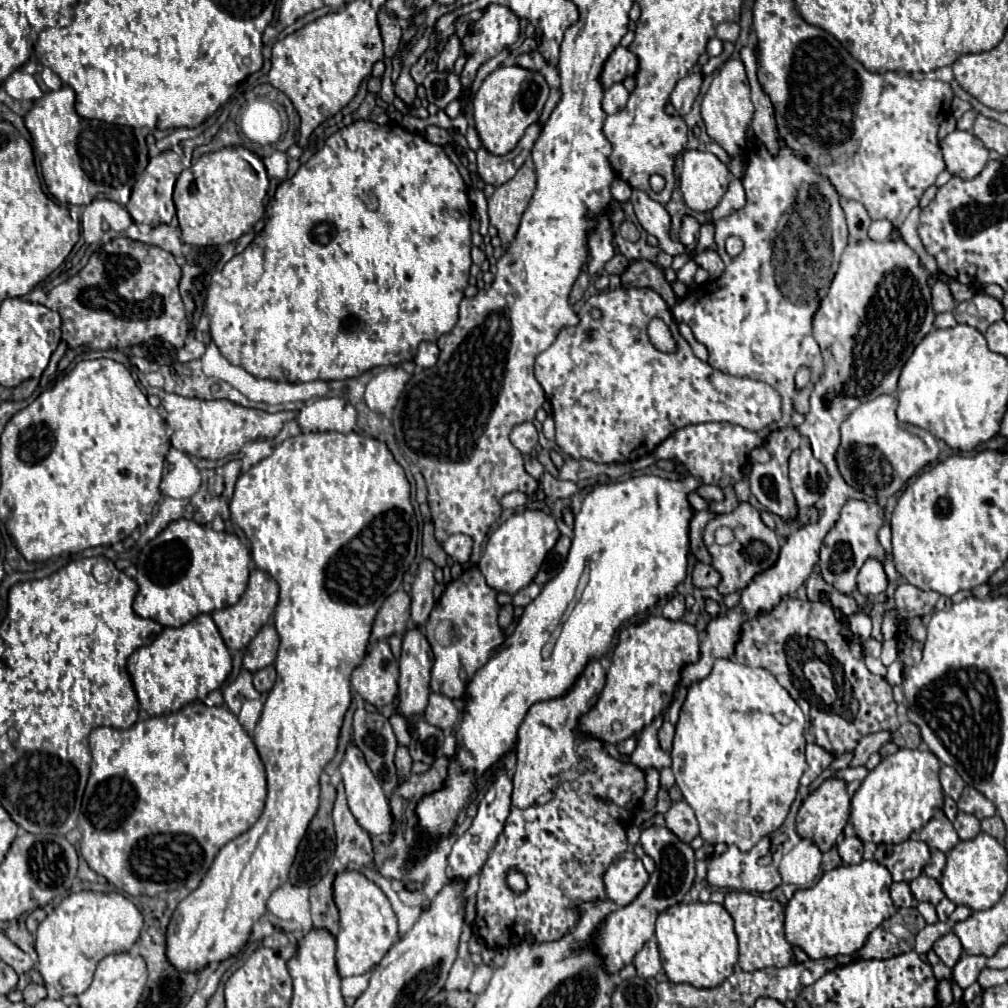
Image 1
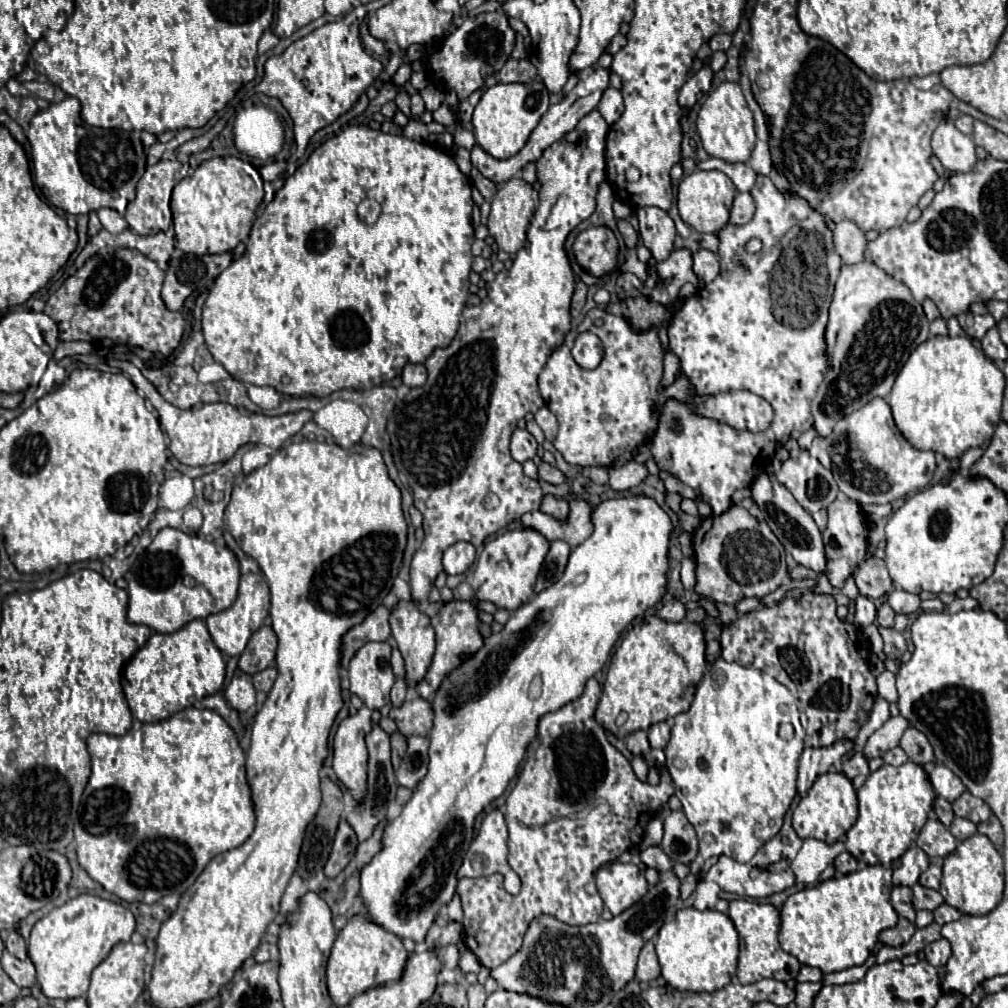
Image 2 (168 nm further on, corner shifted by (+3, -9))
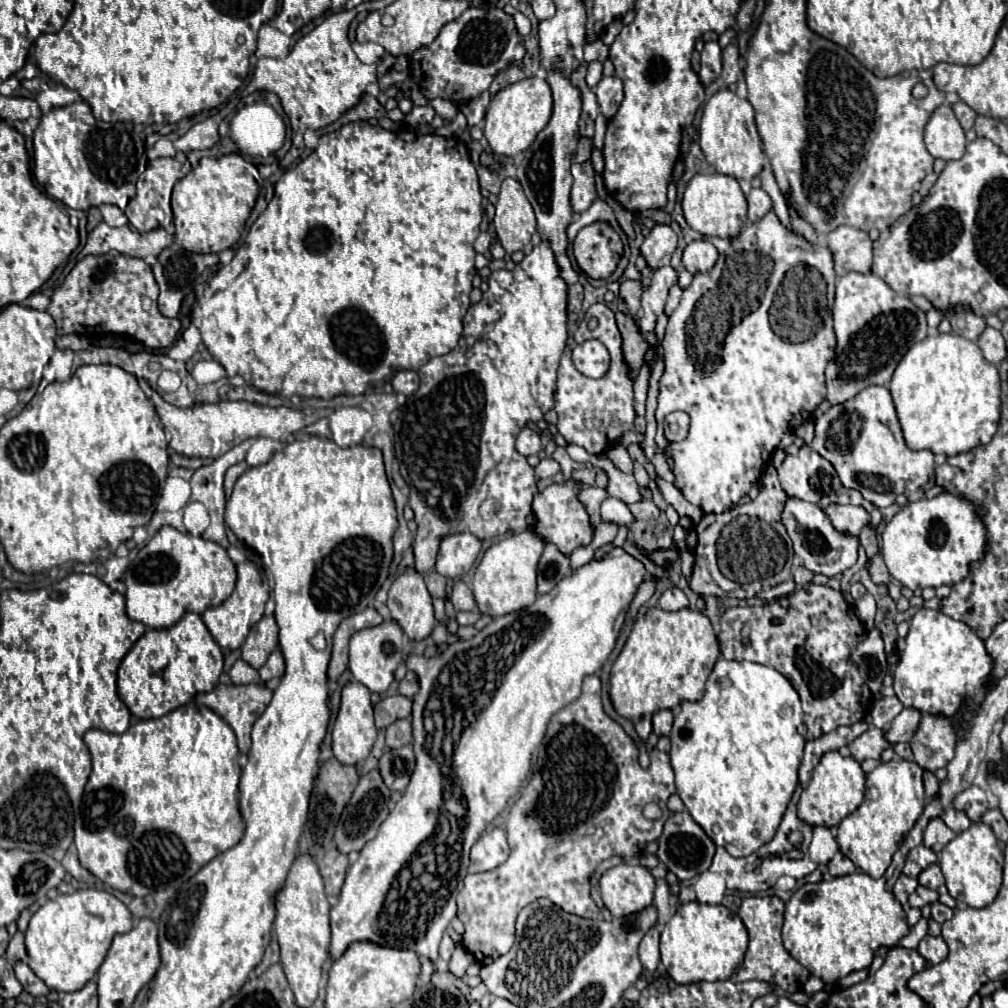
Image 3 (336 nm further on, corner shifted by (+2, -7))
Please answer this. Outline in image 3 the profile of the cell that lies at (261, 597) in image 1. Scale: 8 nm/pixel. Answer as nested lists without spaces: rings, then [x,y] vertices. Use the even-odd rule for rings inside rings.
[[[252,561],[238,563],[236,571],[238,571],[238,581],[236,581],[234,593],[222,605],[210,607],[210,609],[206,609],[202,613],[202,621],[206,623],[208,631],[216,639],[216,643],[222,649],[228,649],[228,651],[242,647],[242,643],[244,643],[250,627],[262,619],[264,605],[266,605],[266,601],[270,597],[270,587],[268,587],[266,575],[262,575],[262,569],[258,569]]]

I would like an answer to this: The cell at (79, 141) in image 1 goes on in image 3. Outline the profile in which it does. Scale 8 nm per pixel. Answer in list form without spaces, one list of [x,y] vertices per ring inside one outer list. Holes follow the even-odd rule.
[[[78,101],[66,107],[56,107],[40,117],[40,125],[34,131],[34,177],[36,181],[64,205],[72,209],[88,211],[102,203],[112,203],[120,209],[136,195],[136,179],[146,169],[146,145],[130,123],[104,123],[94,119],[92,109],[86,101]]]

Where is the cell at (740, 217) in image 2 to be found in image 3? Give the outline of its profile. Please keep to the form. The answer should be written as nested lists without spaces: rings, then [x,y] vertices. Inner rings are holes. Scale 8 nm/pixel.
[[[752,189],[748,193],[748,221],[758,221],[772,211],[772,201],[764,189]]]

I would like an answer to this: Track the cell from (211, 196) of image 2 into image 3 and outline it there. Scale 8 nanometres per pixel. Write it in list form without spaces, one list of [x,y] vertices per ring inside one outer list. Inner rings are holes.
[[[240,155],[218,159],[202,157],[198,167],[174,185],[171,208],[175,242],[192,253],[220,253],[230,249],[242,235],[246,219],[254,207],[264,181],[255,165]]]

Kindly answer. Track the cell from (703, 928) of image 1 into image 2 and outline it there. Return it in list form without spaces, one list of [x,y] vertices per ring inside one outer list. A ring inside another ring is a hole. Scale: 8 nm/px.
[[[695,907],[677,911],[675,919],[665,923],[653,939],[661,975],[677,991],[713,993],[725,987],[737,969],[739,941],[731,919],[715,909],[697,911]]]

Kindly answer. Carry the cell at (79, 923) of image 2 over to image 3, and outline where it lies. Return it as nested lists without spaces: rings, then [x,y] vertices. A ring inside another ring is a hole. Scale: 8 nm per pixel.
[[[80,889],[48,899],[30,919],[26,929],[26,951],[30,969],[54,991],[82,989],[102,965],[112,937],[132,929],[128,907],[108,891]]]

